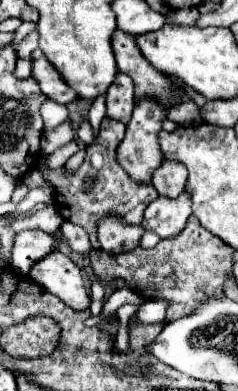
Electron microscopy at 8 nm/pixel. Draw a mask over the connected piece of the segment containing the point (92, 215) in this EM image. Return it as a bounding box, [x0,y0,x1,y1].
[42,119,158,247]

